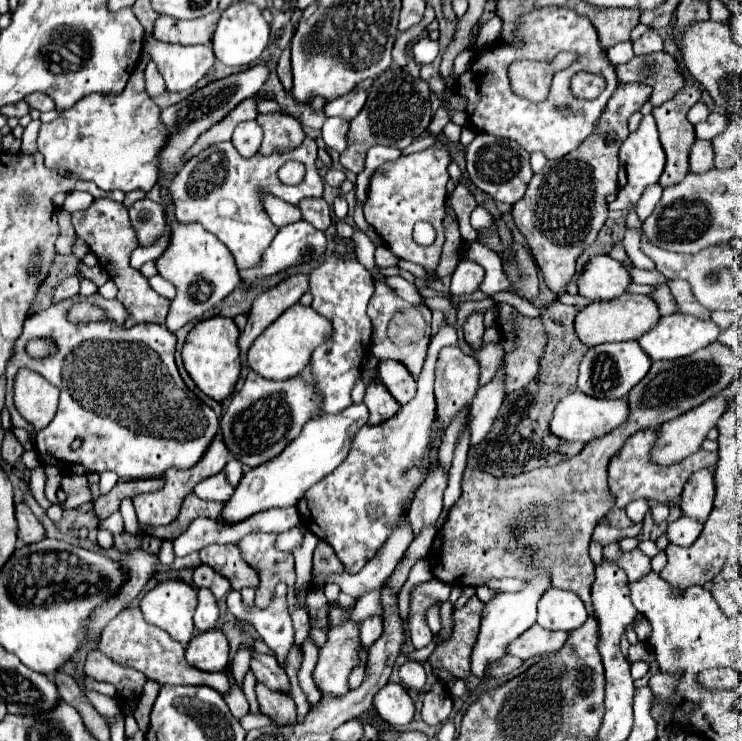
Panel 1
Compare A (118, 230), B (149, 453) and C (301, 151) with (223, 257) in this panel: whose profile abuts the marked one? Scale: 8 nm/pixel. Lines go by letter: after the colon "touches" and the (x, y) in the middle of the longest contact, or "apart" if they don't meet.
A: touches (167, 313)
B: touches (167, 329)
C: touches (215, 236)

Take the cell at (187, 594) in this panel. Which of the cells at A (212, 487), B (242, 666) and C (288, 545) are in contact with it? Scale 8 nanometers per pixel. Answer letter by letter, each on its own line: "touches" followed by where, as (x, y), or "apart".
A: apart
B: apart
C: apart

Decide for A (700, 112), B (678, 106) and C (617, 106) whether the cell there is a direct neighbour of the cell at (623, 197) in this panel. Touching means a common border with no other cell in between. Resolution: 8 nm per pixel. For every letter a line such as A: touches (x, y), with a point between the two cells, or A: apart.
A: apart
B: touches (661, 145)
C: touches (619, 163)

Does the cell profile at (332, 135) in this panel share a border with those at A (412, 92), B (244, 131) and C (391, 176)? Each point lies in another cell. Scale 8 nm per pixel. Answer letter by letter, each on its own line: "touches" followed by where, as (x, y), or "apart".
A: touches (347, 138)
B: apart
C: apart

